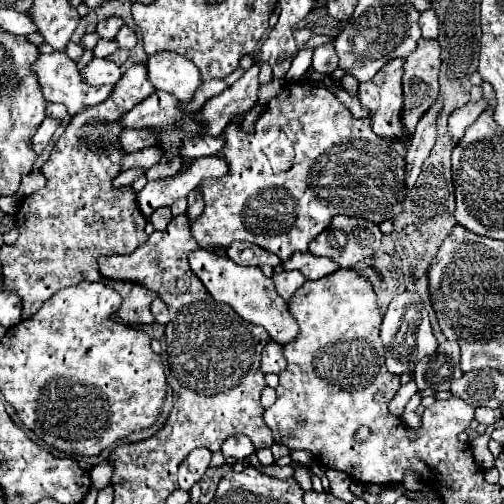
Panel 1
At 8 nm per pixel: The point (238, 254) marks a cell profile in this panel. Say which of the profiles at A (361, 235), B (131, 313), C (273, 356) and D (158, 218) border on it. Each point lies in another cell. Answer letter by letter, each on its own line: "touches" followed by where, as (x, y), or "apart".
A: apart
B: apart
C: apart
D: apart

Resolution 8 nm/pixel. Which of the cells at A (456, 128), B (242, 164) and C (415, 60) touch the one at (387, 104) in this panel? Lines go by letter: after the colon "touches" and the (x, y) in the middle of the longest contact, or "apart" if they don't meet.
A: apart
B: touches (378, 134)
C: touches (402, 102)

